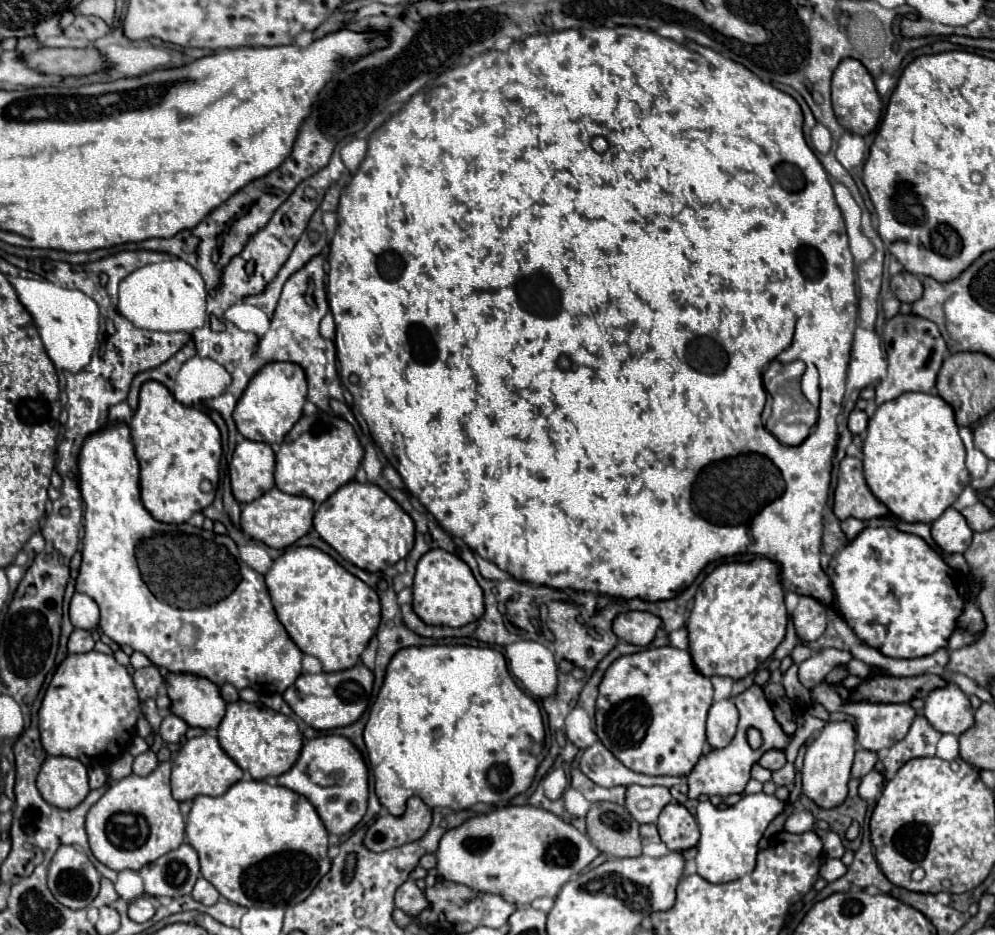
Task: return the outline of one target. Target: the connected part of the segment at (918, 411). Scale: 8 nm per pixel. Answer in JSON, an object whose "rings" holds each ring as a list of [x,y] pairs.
{"rings":[[[905,392],[895,400],[883,402],[867,424],[867,438],[863,442],[863,472],[871,492],[897,518],[905,522],[933,522],[933,518],[939,518],[941,510],[951,506],[971,482],[965,468],[965,446],[959,436],[953,408],[941,396],[925,392]]]}

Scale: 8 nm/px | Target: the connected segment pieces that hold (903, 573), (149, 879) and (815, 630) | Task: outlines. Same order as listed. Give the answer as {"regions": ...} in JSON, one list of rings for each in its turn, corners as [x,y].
{"regions":[[[[895,526],[863,528],[857,538],[853,538],[839,554],[833,556],[827,566],[827,576],[835,590],[837,610],[843,612],[843,618],[851,630],[871,648],[877,648],[881,654],[891,658],[919,658],[945,648],[965,606],[965,598],[957,590],[957,584],[951,578],[949,566],[943,562],[943,558],[923,538],[901,532]]],[[[183,842],[179,848],[143,866],[139,874],[145,882],[145,892],[149,896],[187,896],[191,894],[197,878],[201,876],[199,858],[193,846]]],[[[799,596],[799,604],[793,612],[793,624],[801,642],[813,642],[825,632],[827,614],[825,606],[811,596]]]]}

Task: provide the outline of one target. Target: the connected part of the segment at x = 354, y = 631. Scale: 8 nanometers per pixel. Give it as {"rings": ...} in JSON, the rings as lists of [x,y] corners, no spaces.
{"rings":[[[315,546],[287,548],[265,574],[277,618],[293,642],[323,664],[323,670],[347,670],[359,662],[381,620],[379,596]]]}

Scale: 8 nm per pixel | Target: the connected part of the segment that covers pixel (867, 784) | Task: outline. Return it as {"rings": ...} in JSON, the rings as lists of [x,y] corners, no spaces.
{"rings":[[[871,770],[867,776],[861,778],[861,786],[859,786],[859,794],[865,800],[875,800],[877,794],[883,790],[885,786],[885,774]]]}

